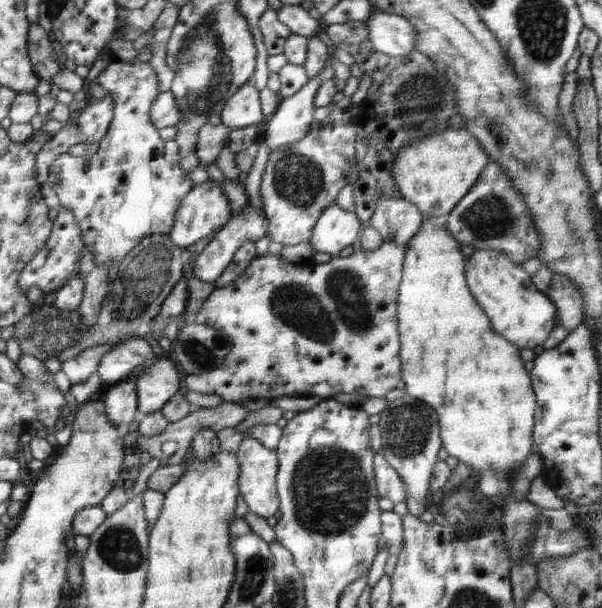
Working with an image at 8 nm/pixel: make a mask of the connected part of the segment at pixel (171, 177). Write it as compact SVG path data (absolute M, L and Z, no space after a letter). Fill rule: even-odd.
M113 59L95 81L109 90L115 100L113 122L93 156L78 157L69 152L59 155L46 182L58 194L60 204L74 212L86 244L84 254L95 254L95 268L110 268L108 282L112 284L120 262L125 256L131 256L141 241L154 234L170 232L183 197L194 185L189 180L189 171L164 163L164 142L159 137L159 129L151 121L151 106L155 102L155 96L161 94L157 72L143 63L127 65Z

